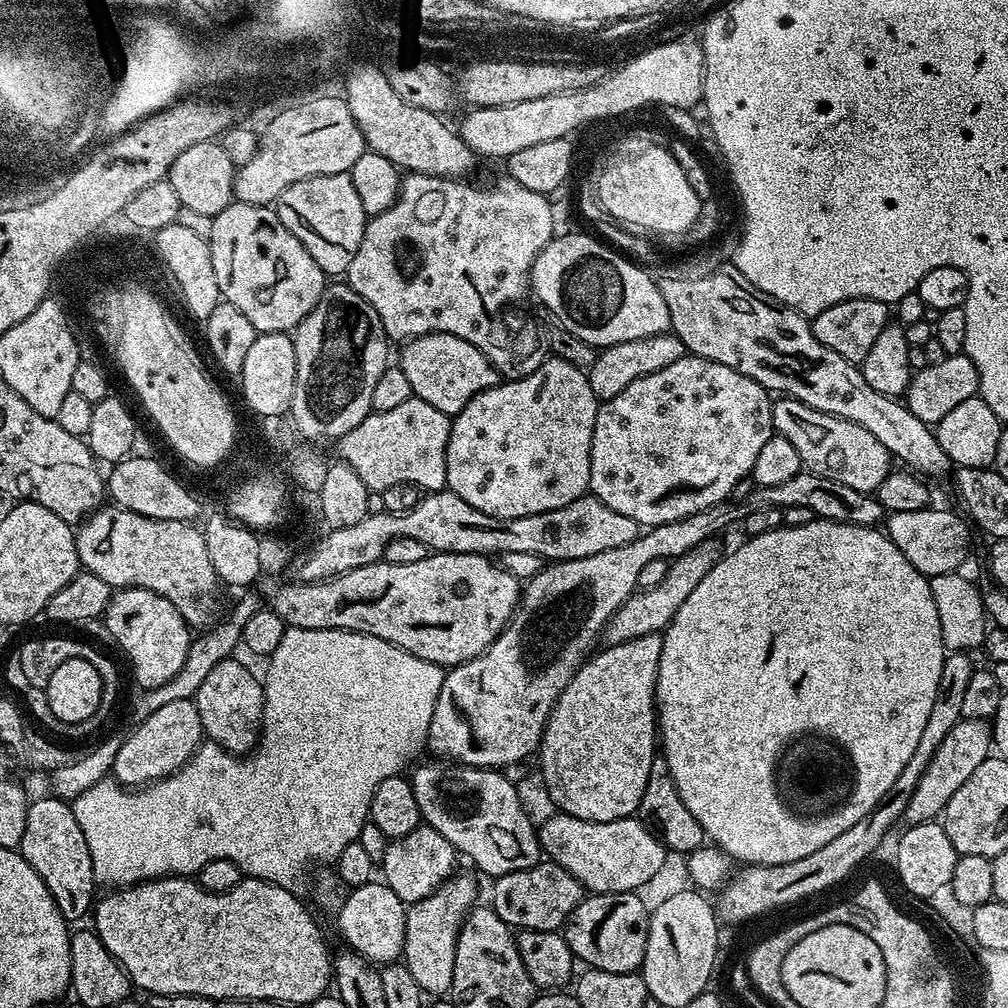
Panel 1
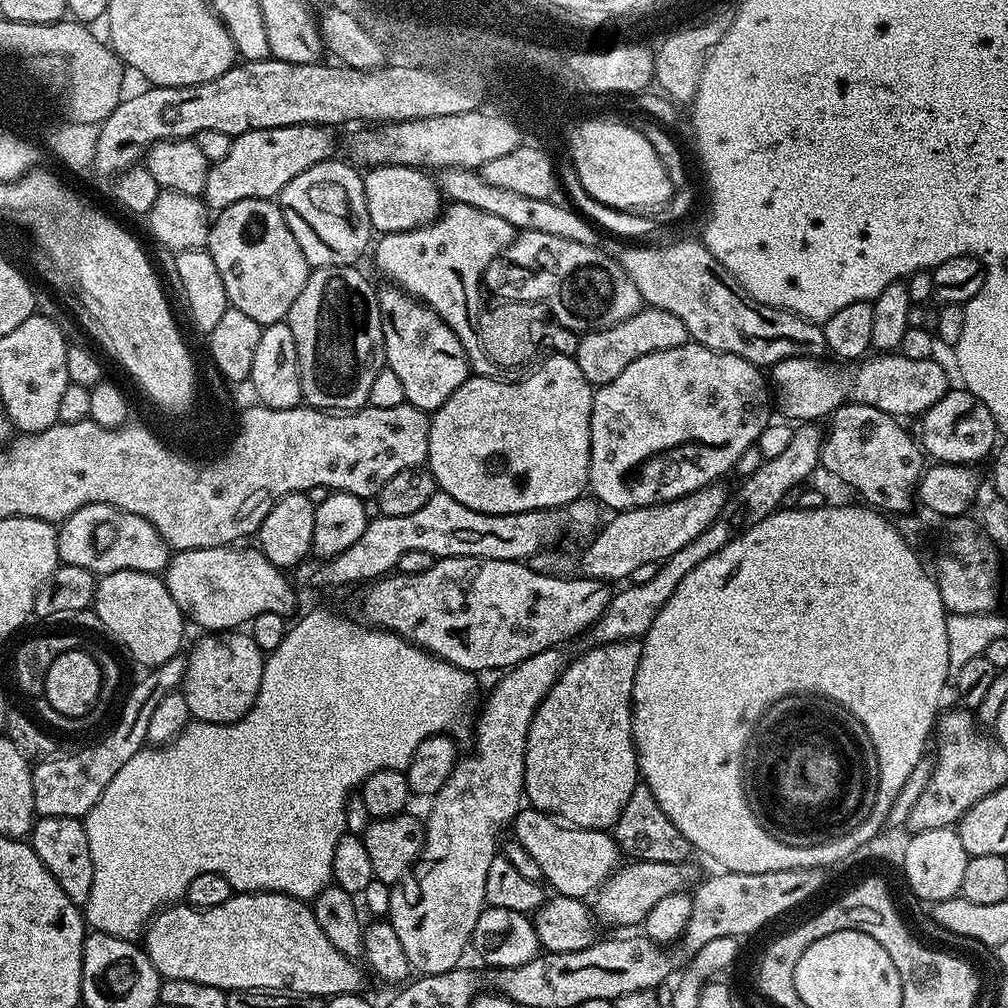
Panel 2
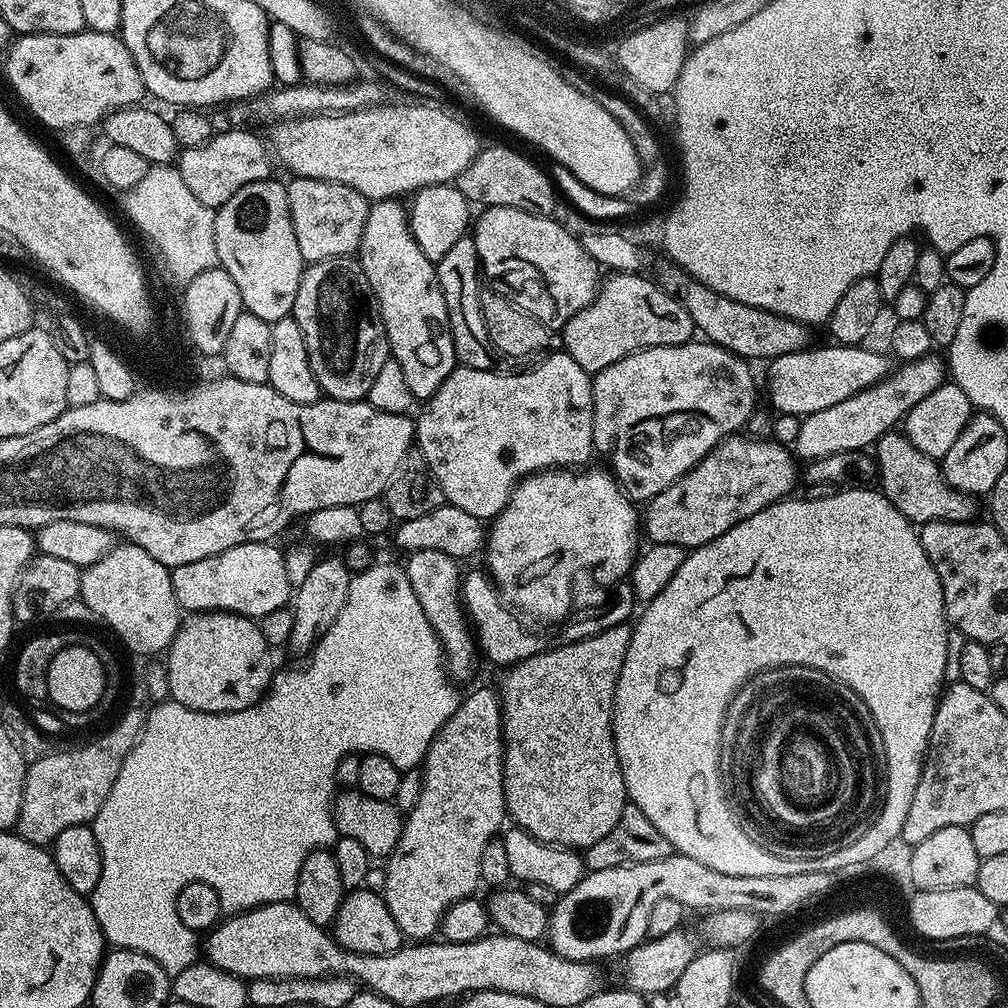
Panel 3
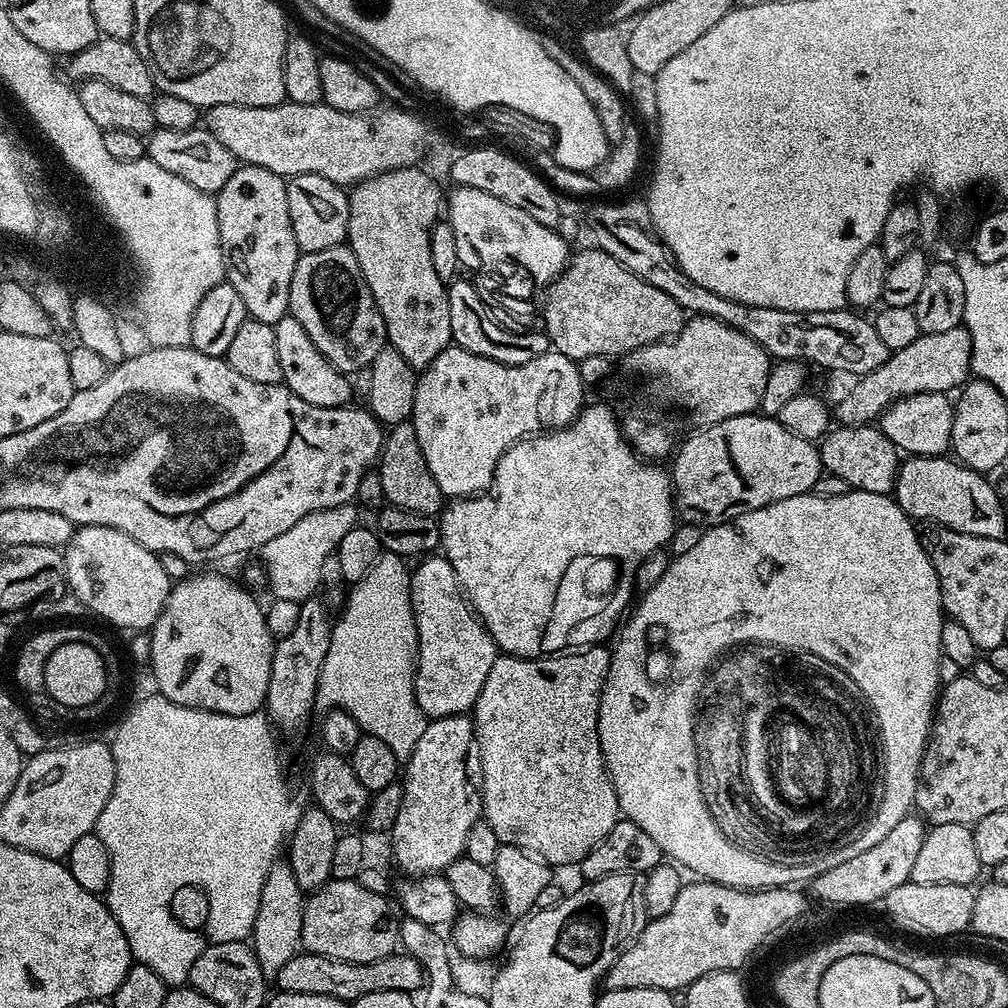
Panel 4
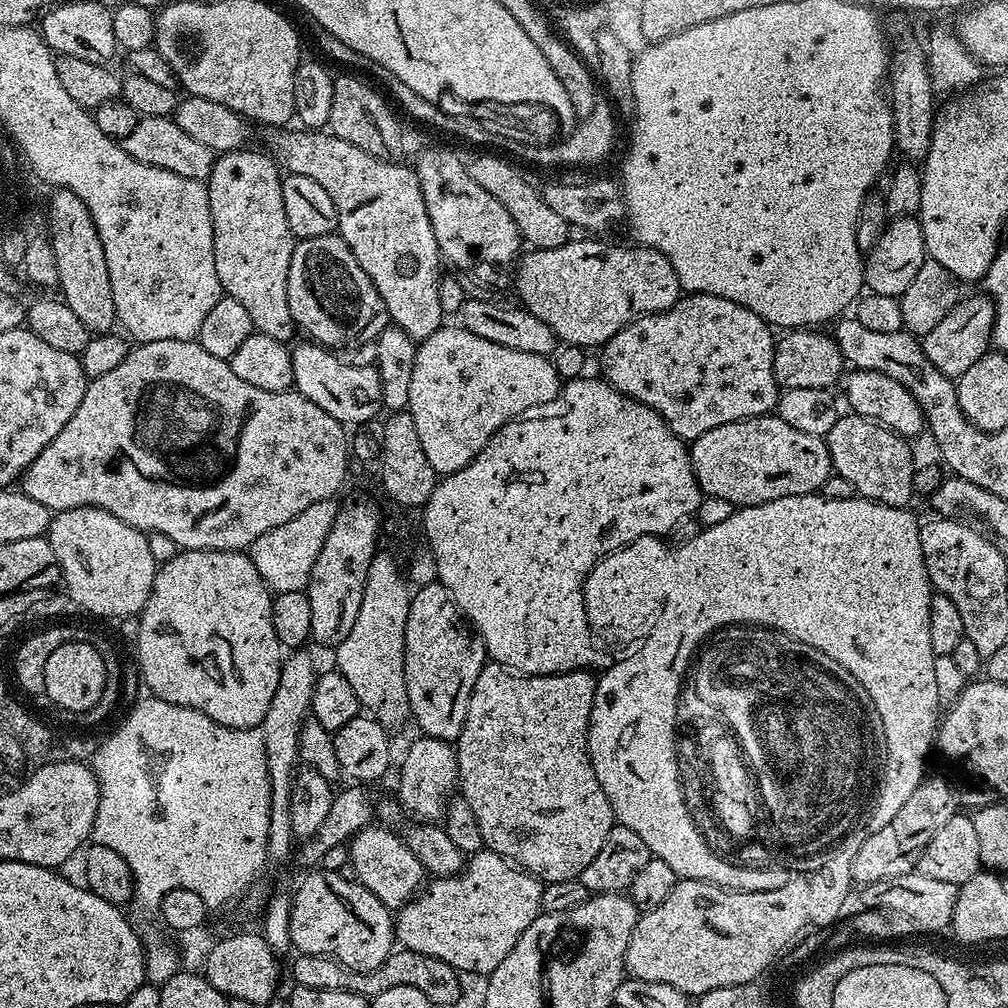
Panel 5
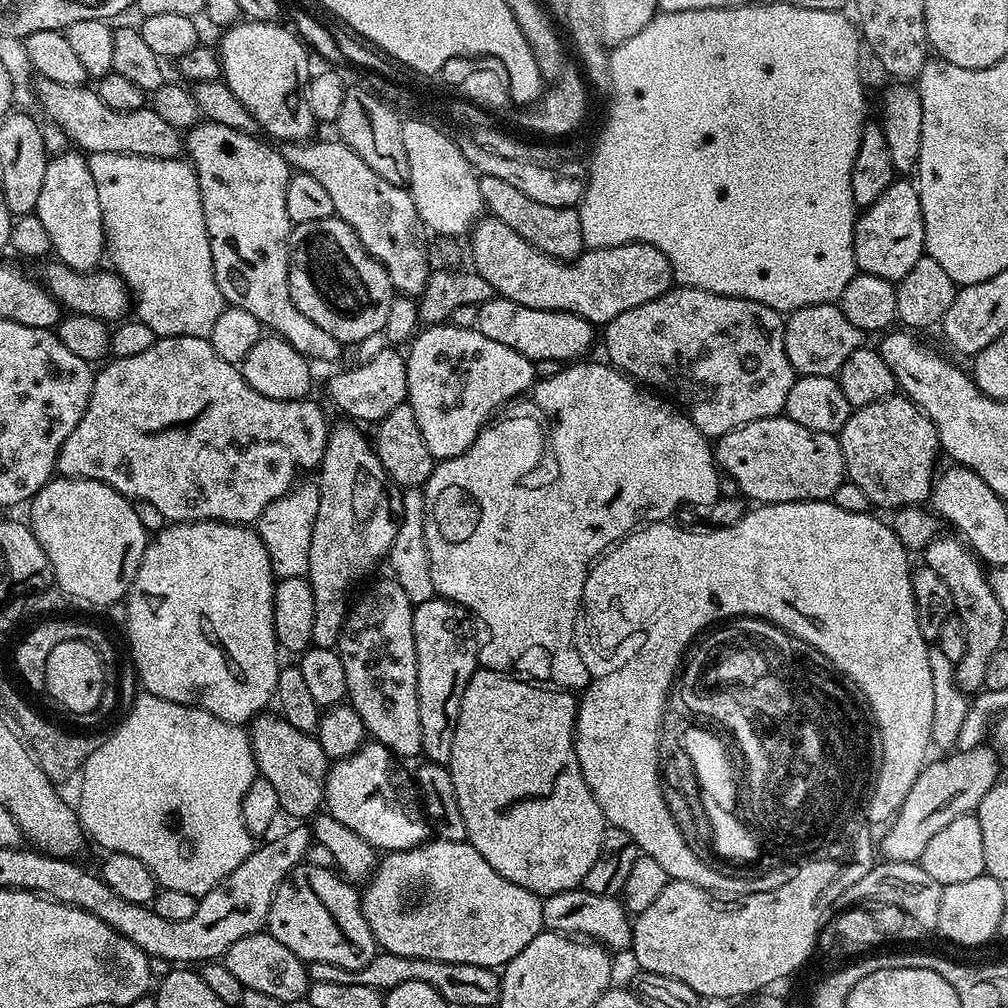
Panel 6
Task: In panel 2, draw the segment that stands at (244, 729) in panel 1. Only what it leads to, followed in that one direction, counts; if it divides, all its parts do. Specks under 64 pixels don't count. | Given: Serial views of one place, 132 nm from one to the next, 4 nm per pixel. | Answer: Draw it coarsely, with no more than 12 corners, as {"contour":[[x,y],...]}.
{"contour":[[244,630],[200,637],[189,717],[232,724],[254,706],[265,653]]}

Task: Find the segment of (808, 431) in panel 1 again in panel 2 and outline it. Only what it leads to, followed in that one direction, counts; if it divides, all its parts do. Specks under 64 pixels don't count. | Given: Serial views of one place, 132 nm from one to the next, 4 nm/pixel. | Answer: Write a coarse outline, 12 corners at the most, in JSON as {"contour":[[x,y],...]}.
{"contour":[[869,404],[832,413],[820,468],[911,513],[926,456]]}

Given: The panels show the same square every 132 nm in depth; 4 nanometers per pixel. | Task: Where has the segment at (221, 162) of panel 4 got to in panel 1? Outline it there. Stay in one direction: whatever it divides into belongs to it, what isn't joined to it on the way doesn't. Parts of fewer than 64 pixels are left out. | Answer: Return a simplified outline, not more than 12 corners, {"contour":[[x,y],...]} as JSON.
{"contour":[[346,101],[284,112],[236,168],[233,197],[351,173],[364,135]]}

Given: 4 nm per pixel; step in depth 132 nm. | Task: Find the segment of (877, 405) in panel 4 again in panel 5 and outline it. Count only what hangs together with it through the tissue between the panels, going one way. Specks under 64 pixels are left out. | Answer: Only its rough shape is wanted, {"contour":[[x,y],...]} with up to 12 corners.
{"contour":[[965,295],[922,337],[958,378],[990,351],[996,302]]}

